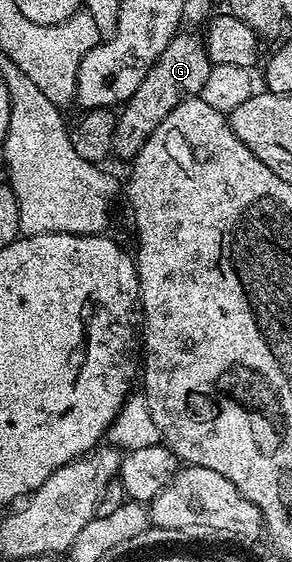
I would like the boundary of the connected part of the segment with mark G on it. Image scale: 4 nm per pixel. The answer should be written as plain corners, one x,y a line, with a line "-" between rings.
177,32
170,44
166,44
166,52
162,52
150,72
146,72
146,80
138,84
138,92
134,92
134,96
123,103
121,110
124,111
119,111
112,148
117,155
120,153
127,160
135,159
154,128
158,128
158,124
162,124
162,120
166,120
166,116
170,116
170,112
182,104
182,100
203,95
206,80
210,80
214,64
208,59
205,39
201,35
199,38
196,34
184,33

